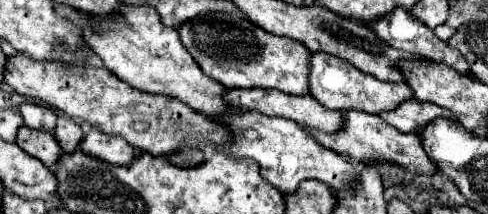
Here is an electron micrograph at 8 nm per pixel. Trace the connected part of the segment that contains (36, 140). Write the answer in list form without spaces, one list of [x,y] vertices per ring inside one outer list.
[[[22,127],[16,137],[16,145],[24,149],[28,155],[40,159],[46,167],[52,167],[60,161],[62,151],[60,145],[56,143],[56,137],[52,133],[44,131],[32,131],[28,127]]]

